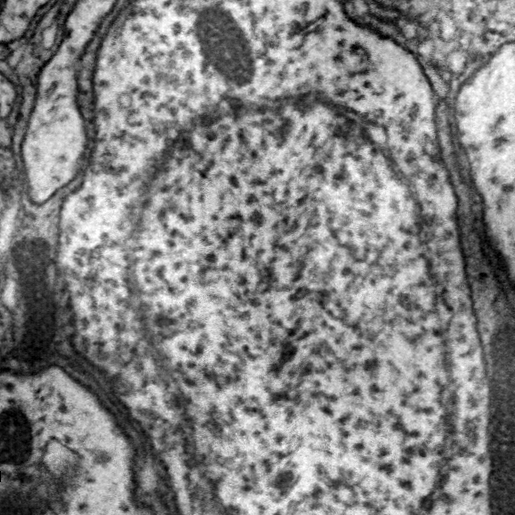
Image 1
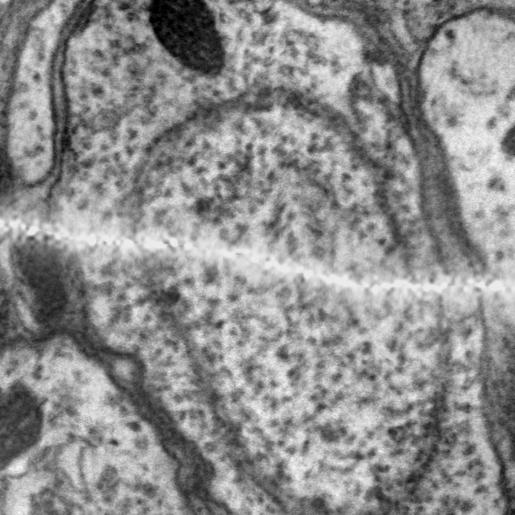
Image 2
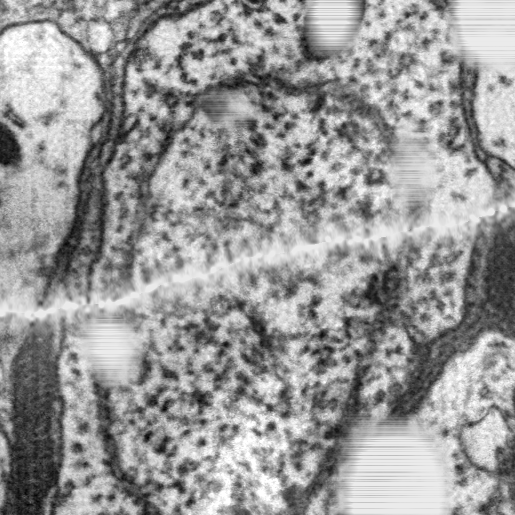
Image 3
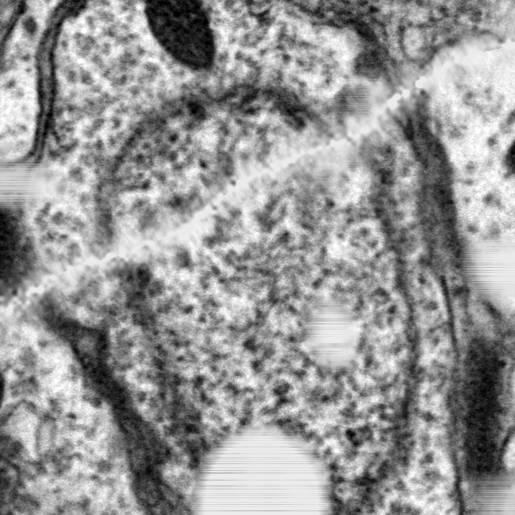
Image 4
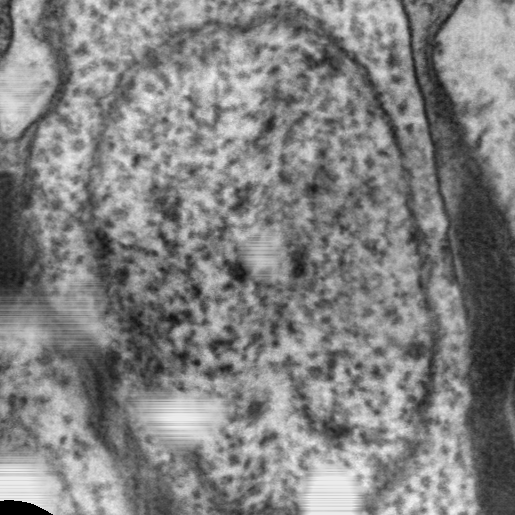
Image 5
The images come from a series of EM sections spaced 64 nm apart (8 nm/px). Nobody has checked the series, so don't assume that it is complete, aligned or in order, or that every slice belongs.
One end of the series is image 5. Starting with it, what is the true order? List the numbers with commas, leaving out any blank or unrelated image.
5, 1, 3, 4, 2

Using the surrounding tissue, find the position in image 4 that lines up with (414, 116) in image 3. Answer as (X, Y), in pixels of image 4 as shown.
(99, 121)

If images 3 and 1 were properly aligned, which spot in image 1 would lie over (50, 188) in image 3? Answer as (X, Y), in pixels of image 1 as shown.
(509, 212)

